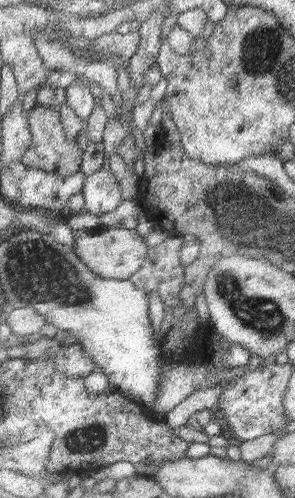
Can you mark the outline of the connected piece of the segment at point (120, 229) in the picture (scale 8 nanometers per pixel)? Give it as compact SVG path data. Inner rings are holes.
M120 225L75 230L72 233L74 236L72 247L75 253L101 278L129 280L145 264L150 250L136 229L128 229Z

